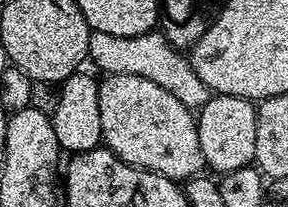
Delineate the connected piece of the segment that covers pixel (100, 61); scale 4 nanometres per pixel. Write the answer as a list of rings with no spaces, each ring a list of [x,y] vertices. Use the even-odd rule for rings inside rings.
[[[92,32],[89,36],[88,62],[94,63],[105,75],[134,75],[147,77],[147,81],[155,81],[155,85],[163,85],[183,105],[190,109],[200,109],[210,97],[210,89],[199,81],[199,73],[195,73],[192,63],[182,52],[178,51],[160,33],[150,33],[139,37],[115,37],[111,33]]]

